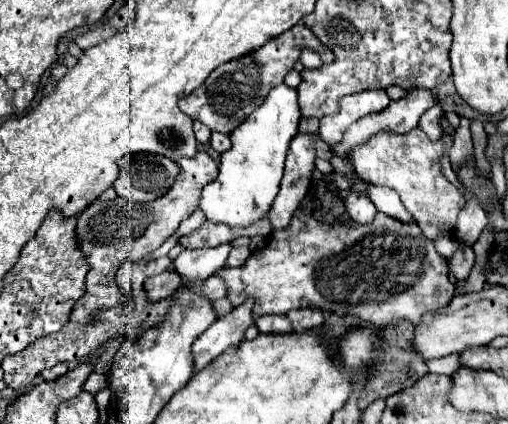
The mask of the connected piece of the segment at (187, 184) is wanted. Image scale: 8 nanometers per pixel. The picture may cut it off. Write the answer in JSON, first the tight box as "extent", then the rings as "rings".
{"extent":[70,151,219,325],"rings":[[[199,151],[193,159],[179,161],[179,167],[183,169],[183,173],[179,175],[179,181],[175,183],[175,189],[171,189],[171,193],[161,197],[159,201],[133,203],[133,201],[127,201],[117,195],[113,201],[103,201],[103,199],[93,201],[77,217],[75,239],[77,239],[79,251],[85,253],[85,261],[91,269],[85,277],[87,291],[73,306],[70,321],[85,325],[85,323],[91,322],[91,313],[95,313],[95,309],[113,307],[113,305],[123,303],[123,293],[115,281],[117,269],[125,261],[139,261],[141,257],[145,257],[151,251],[155,251],[157,247],[161,247],[177,231],[179,223],[183,219],[187,219],[189,213],[197,207],[201,189],[207,183],[215,181],[219,175],[217,163],[205,151]]]}

